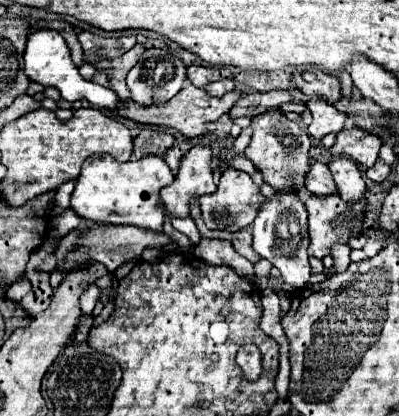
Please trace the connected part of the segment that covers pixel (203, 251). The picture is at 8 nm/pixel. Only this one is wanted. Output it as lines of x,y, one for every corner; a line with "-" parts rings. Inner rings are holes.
202,239
196,245
196,257
206,261
208,265
228,265
230,267
230,253
234,253
234,249
228,241

